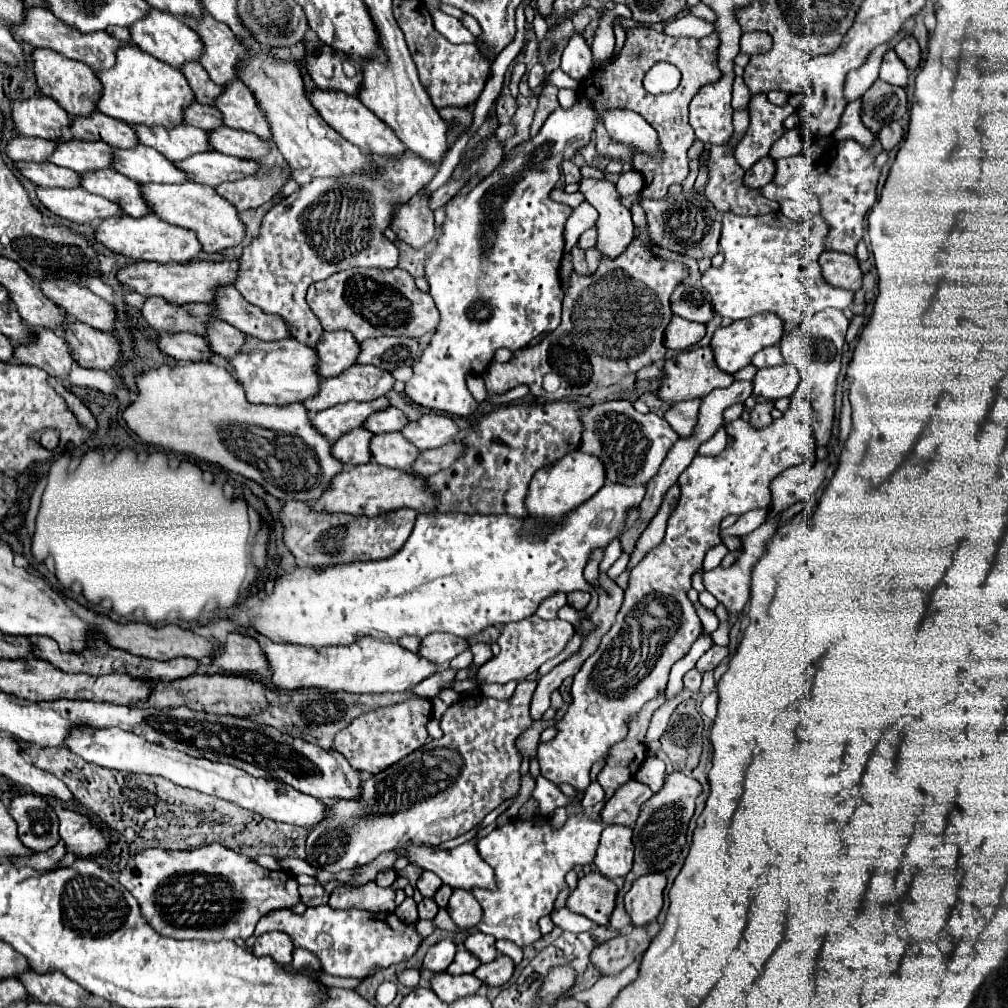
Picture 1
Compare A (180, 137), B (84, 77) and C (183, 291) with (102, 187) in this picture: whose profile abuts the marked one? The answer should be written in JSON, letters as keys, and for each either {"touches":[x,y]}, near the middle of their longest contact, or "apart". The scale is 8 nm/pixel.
{"A":"apart","B":"apart","C":"apart"}

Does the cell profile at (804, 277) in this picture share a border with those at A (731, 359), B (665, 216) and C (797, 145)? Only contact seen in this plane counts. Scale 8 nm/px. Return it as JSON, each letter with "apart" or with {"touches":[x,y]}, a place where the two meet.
{"A":{"touches":[763,313]},"B":{"touches":[720,232]},"C":"apart"}

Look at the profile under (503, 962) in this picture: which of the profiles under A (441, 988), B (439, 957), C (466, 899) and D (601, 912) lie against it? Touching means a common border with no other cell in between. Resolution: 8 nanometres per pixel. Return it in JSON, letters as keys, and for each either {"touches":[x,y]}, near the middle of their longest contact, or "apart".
{"A":{"touches":[478,978]},"B":"apart","C":"apart","D":"apart"}

